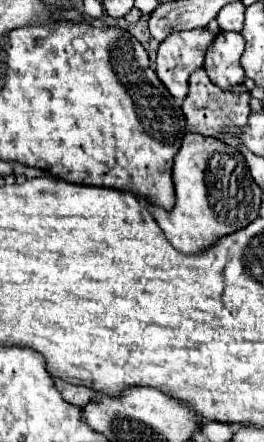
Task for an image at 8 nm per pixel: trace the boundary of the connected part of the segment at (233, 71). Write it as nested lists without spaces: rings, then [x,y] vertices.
[[[220,30],[216,40],[206,50],[204,70],[208,78],[222,90],[230,90],[244,82],[244,70],[240,64],[244,50],[244,38],[240,32]]]

